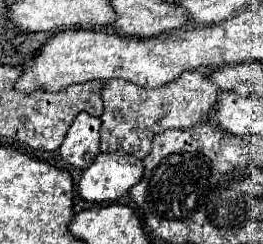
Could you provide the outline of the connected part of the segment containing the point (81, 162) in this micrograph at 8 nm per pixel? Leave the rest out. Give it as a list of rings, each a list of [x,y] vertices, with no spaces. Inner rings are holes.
[[[79,112],[65,136],[65,142],[59,148],[61,158],[75,168],[81,168],[81,170],[89,168],[97,158],[97,154],[101,152],[99,150],[101,124],[103,122],[99,116]]]

